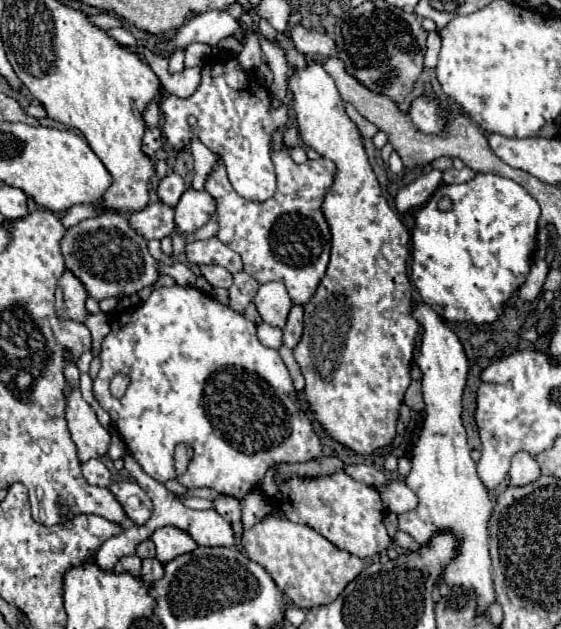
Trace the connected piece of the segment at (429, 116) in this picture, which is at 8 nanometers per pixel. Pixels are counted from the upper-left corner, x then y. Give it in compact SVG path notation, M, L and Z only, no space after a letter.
M420 95L412 101L412 107L410 107L410 117L412 121L416 123L416 127L424 133L438 133L444 129L444 119L440 119L438 115L438 105L432 97L426 97Z

